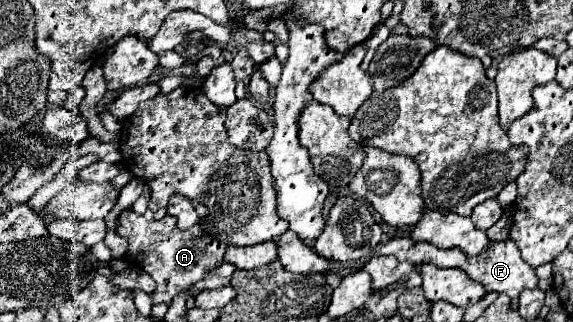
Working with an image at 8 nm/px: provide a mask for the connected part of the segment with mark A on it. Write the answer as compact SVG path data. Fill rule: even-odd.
M133 208L123 210L117 218L115 232L127 240L127 258L155 280L155 290L151 294L153 304L163 302L169 306L173 296L187 292L195 282L205 278L207 272L225 262L223 254L227 244L207 236L199 224L189 230L179 230L175 224L177 222L173 216L147 220L145 216L133 212Z

